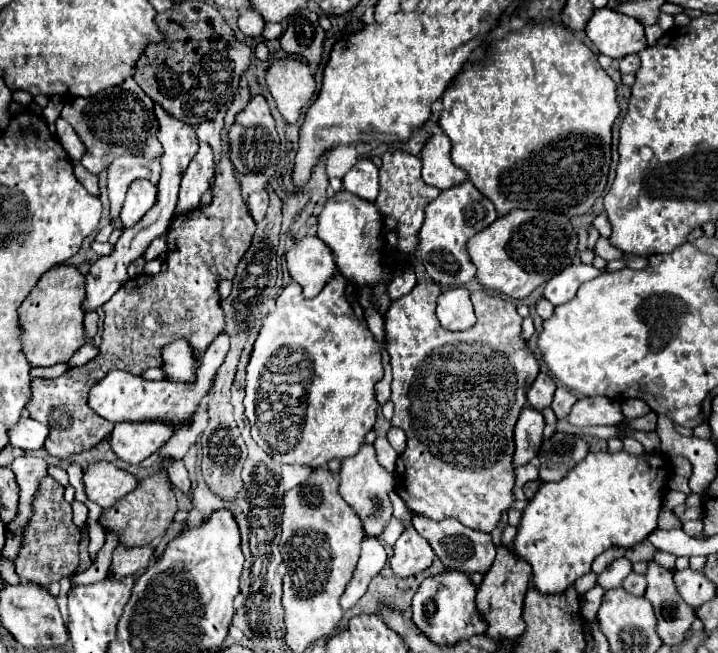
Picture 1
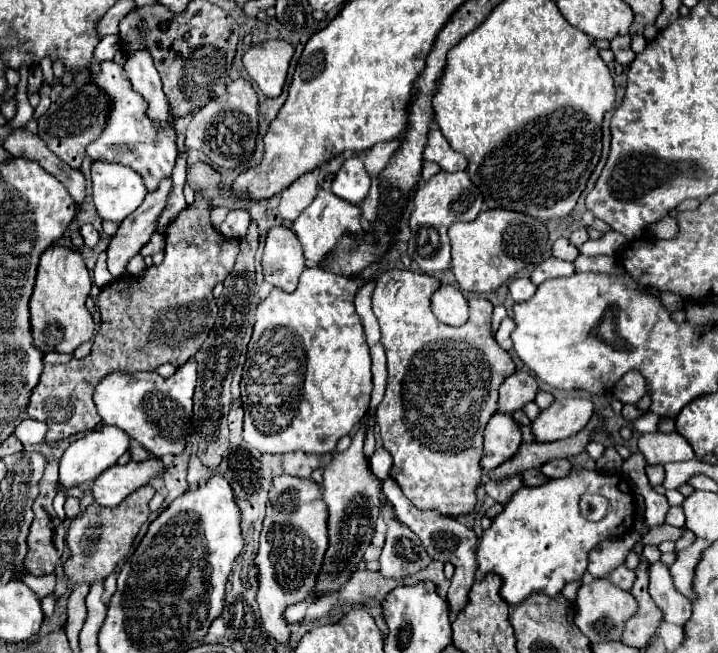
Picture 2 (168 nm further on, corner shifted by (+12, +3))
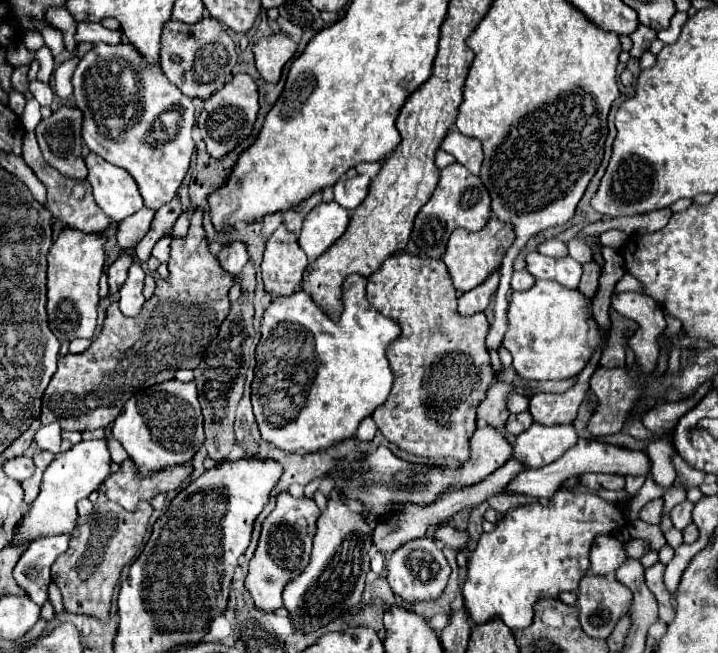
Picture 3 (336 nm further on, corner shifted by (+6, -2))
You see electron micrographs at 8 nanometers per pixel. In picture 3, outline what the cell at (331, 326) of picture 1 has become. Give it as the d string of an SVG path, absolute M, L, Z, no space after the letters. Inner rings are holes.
M350 274L344 284L342 284L342 304L344 304L344 310L340 314L338 320L332 320L322 306L318 306L312 296L304 290L298 290L296 294L292 296L278 296L272 300L272 304L266 308L264 312L264 318L262 318L262 338L256 346L256 368L254 368L254 380L252 380L252 406L254 406L254 416L256 416L256 422L258 422L258 428L260 428L260 436L266 444L278 448L278 450L284 450L284 452L294 452L294 454L310 454L310 452L318 452L318 450L326 450L330 446L334 446L336 442L342 442L342 440L348 440L352 436L356 436L356 430L358 430L358 424L366 418L366 416L372 416L372 412L382 406L382 402L386 402L388 394L390 394L390 388L392 388L392 370L388 366L388 360L386 360L386 346L400 334L400 328L396 322L384 318L382 314L378 314L366 300L366 284L368 284L368 278L364 276L358 276L358 274Z

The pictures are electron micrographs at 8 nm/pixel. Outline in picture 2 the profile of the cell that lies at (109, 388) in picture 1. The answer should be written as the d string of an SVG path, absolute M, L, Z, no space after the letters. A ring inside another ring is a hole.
M190 359L182 367L178 367L170 379L164 379L158 373L112 373L112 375L104 377L100 381L100 385L96 387L94 403L96 403L98 413L106 425L120 427L124 433L128 433L130 439L138 441L154 457L180 455L186 447L186 437L192 433L190 419L192 419L194 387L196 387L196 361Z

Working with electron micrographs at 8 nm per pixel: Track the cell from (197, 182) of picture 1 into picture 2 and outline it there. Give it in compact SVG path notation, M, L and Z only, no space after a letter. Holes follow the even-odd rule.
M164 179L154 193L148 193L144 203L130 213L112 235L108 245L108 271L120 277L126 271L126 263L134 257L144 243L148 243L150 235L156 231L156 219L164 209L166 197L172 189L172 179Z

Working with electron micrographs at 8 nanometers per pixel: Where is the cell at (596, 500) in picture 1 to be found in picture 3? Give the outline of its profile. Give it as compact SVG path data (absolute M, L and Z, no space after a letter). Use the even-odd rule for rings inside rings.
M558 490L546 504L534 502L512 508L504 514L504 518L496 524L496 530L490 534L482 534L478 548L470 556L468 578L464 584L464 606L474 624L484 624L496 614L504 620L504 624L512 630L526 628L534 616L534 602L540 598L558 598L562 592L576 592L582 576L586 576L590 568L590 548L594 540L602 534L614 534L628 526L628 518L624 508L618 502L608 502L598 494L588 492L572 492Z

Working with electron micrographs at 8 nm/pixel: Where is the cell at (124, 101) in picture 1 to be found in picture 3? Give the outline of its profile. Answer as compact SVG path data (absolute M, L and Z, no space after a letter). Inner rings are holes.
M60 106L50 118L36 126L36 138L46 162L68 178L86 178L86 164L82 158L82 122L84 114L76 106Z

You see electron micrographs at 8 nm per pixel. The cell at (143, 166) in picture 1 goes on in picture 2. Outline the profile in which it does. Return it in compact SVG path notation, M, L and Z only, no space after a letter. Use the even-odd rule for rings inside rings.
M102 61L100 71L88 73L86 79L88 79L88 83L92 83L100 91L104 91L110 99L108 125L104 127L104 133L100 133L100 137L96 141L92 141L92 145L88 145L88 149L86 149L88 155L94 161L100 159L100 161L128 165L130 169L134 169L144 179L144 185L148 191L158 189L160 181L172 175L172 169L174 169L176 157L178 157L178 145L176 145L178 137L176 137L174 117L170 115L166 125L152 121L146 115L148 103L144 101L144 97L140 97L140 93L136 93L132 89L124 69L114 61Z

